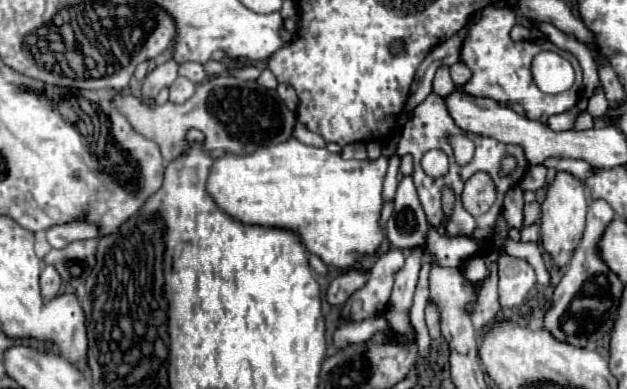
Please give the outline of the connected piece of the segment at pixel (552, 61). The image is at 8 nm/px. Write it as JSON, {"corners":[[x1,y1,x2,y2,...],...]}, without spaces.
{"corners":[[544,51,544,59,532,61,532,79,544,93,562,93,572,87,574,69,558,53]]}

